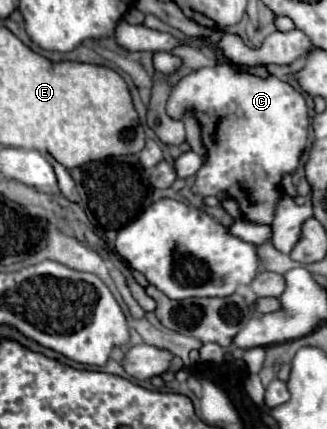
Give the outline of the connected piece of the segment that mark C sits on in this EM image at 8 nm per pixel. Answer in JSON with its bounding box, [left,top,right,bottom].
[166,64,308,224]

